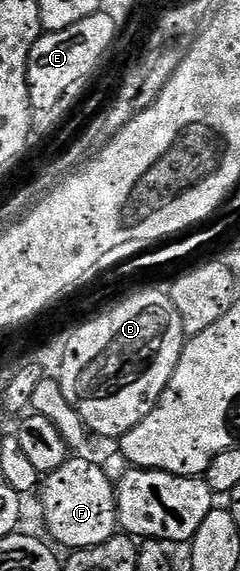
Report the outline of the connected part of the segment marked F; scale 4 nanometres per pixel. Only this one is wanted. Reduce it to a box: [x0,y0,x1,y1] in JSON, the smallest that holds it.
[39,455,118,551]

